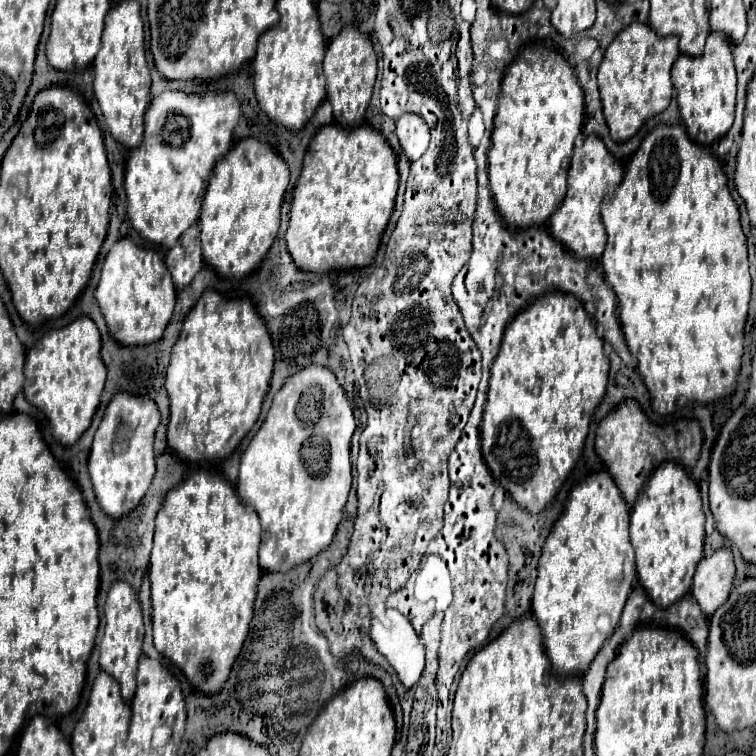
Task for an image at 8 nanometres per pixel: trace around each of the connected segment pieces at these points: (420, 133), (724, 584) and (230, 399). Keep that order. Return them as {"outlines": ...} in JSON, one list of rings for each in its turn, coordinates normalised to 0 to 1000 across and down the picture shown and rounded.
{"outlines":[[[[534,151],[524,159],[524,177],[529,185],[529,193],[534,198],[534,204],[540,206],[540,212],[553,212],[563,196],[566,196],[566,185],[569,185],[569,175],[563,161],[550,153],[550,151]]],[[[955,725],[929,738],[918,759],[915,788],[931,815],[942,815],[966,788],[971,772],[968,730]]],[[[270,386],[246,418],[238,447],[228,458],[220,497],[225,524],[222,593],[249,611],[299,608],[339,561],[360,487],[360,450],[333,397],[299,397],[288,386]]]]}

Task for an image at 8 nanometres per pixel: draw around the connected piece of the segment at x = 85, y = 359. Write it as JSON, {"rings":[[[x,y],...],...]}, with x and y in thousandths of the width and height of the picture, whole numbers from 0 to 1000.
{"rings":[[[108,418],[87,434],[61,439],[56,450],[37,463],[32,495],[32,526],[61,548],[71,579],[85,590],[103,585],[122,558],[140,503],[127,429],[116,418]]]}

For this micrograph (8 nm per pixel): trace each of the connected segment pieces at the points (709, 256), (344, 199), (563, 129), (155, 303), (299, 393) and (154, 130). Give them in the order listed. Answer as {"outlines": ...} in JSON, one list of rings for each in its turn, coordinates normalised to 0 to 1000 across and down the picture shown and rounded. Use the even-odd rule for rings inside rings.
{"outlines":[[[[873,164],[868,167],[847,190],[844,201],[833,212],[825,238],[812,259],[799,262],[794,275],[796,296],[804,307],[802,331],[794,341],[799,365],[804,376],[812,381],[817,394],[817,418],[823,426],[823,437],[828,444],[828,455],[833,460],[833,468],[844,476],[844,492],[860,519],[862,540],[881,550],[894,542],[894,537],[905,537],[910,532],[944,532],[958,529],[968,524],[976,513],[976,492],[981,481],[984,468],[984,431],[989,421],[989,399],[992,399],[992,384],[995,384],[995,368],[989,360],[989,331],[987,331],[987,312],[979,299],[979,280],[976,272],[963,251],[960,230],[955,228],[950,212],[942,206],[942,201],[926,190],[918,190],[910,177],[905,175],[905,167],[886,167]]],[[[434,164],[434,167],[423,169],[423,175],[418,175],[418,180],[413,183],[413,190],[407,193],[407,206],[402,206],[402,222],[399,222],[399,230],[389,249],[389,262],[386,262],[386,272],[384,272],[384,296],[381,296],[381,307],[378,307],[378,320],[381,320],[381,333],[389,344],[389,349],[405,360],[442,360],[442,357],[458,360],[458,357],[481,354],[481,352],[492,349],[497,341],[497,333],[503,328],[505,310],[508,310],[508,304],[516,294],[516,286],[521,280],[526,235],[529,235],[529,230],[526,230],[524,204],[519,201],[511,183],[500,172],[495,172],[489,164],[479,164],[479,167],[468,167],[468,169],[450,169],[450,164]]],[[[720,58],[693,61],[690,74],[672,90],[664,116],[661,138],[653,156],[651,193],[646,198],[646,233],[653,270],[664,291],[683,302],[714,299],[730,286],[749,259],[751,217],[759,198],[759,185],[772,167],[772,124],[767,122],[759,90],[738,66],[725,66]]],[[[161,315],[151,323],[135,349],[127,399],[135,410],[148,450],[164,458],[188,458],[217,442],[230,413],[233,381],[209,333],[185,328],[172,315]]],[[[405,484],[378,503],[370,519],[362,524],[360,540],[328,587],[317,608],[317,630],[312,651],[317,661],[333,669],[347,690],[344,749],[352,757],[381,757],[384,751],[407,743],[429,725],[437,722],[452,675],[466,646],[463,616],[463,579],[468,574],[468,548],[463,532],[447,508],[444,497],[429,484]]],[[[220,119],[198,135],[190,153],[190,188],[172,198],[164,230],[169,288],[190,317],[225,331],[238,310],[262,291],[278,228],[307,196],[307,175],[315,164],[315,153],[317,143],[307,122],[278,122],[265,127]],[[222,153],[243,153],[249,159],[249,172],[233,175],[233,183],[220,183],[217,164]]]]}

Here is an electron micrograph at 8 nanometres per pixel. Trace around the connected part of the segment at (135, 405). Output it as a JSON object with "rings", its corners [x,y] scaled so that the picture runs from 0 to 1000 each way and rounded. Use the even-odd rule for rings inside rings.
{"rings":[[[156,519],[148,526],[148,534],[140,540],[140,548],[124,577],[116,622],[132,672],[151,688],[161,685],[167,677],[175,677],[201,640],[206,624],[204,574],[209,561],[212,545],[204,529],[188,524],[169,524],[169,519]]]}

